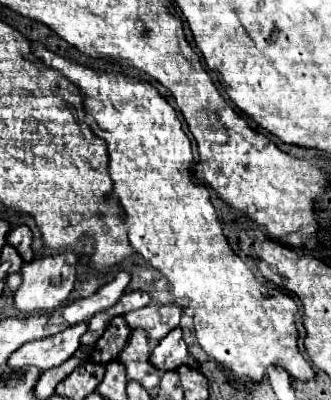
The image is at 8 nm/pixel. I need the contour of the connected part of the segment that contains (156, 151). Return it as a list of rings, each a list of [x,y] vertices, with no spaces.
[[[33,42],[33,52],[35,52],[37,56],[41,56],[43,62],[45,62],[47,66],[51,66],[51,68],[63,72],[65,78],[73,80],[73,84],[77,84],[77,86],[83,90],[83,94],[85,94],[85,98],[87,98],[87,122],[89,122],[91,130],[93,130],[99,138],[103,138],[103,140],[107,142],[107,150],[109,150],[109,158],[111,158],[111,160],[109,160],[109,172],[111,172],[111,180],[113,180],[113,194],[111,194],[111,196],[117,196],[117,198],[119,198],[119,202],[121,202],[121,206],[123,206],[123,210],[125,210],[125,214],[127,214],[127,222],[125,222],[125,224],[127,224],[127,230],[129,230],[129,242],[131,242],[131,246],[133,246],[155,270],[159,270],[159,272],[163,272],[163,274],[167,276],[167,280],[169,280],[169,284],[171,284],[171,290],[173,290],[173,296],[175,296],[177,300],[185,300],[187,310],[191,310],[191,314],[193,314],[195,336],[197,336],[197,342],[201,344],[201,348],[203,348],[211,358],[215,358],[223,368],[231,370],[233,376],[237,376],[237,378],[245,378],[245,376],[247,376],[247,378],[249,378],[251,382],[255,382],[255,384],[259,384],[259,382],[265,378],[269,366],[281,366],[281,368],[283,368],[287,374],[291,374],[295,380],[311,380],[311,378],[315,376],[315,370],[313,370],[311,364],[301,356],[299,346],[297,346],[297,342],[299,342],[299,332],[297,332],[297,326],[295,326],[295,316],[297,316],[297,304],[295,304],[295,300],[293,300],[291,294],[287,294],[287,292],[265,288],[265,286],[255,278],[255,274],[251,272],[251,268],[249,268],[249,266],[235,254],[235,250],[229,246],[229,240],[227,240],[225,234],[223,234],[221,220],[219,220],[219,216],[217,216],[217,212],[215,212],[215,208],[213,208],[213,204],[211,204],[211,200],[209,200],[209,190],[207,190],[203,184],[199,184],[197,180],[193,180],[193,170],[191,170],[191,168],[193,168],[191,140],[189,140],[187,134],[183,132],[183,126],[181,126],[181,122],[179,122],[179,116],[177,116],[177,112],[167,104],[167,100],[161,98],[159,92],[157,92],[153,86],[149,86],[147,82],[141,82],[141,80],[135,80],[135,78],[129,78],[129,76],[119,76],[119,74],[95,72],[95,70],[91,70],[91,68],[85,68],[85,66],[81,66],[81,64],[69,62],[69,60],[65,60],[65,58],[61,58],[61,56],[49,52],[49,50],[47,50],[43,44],[39,44],[39,42]]]

